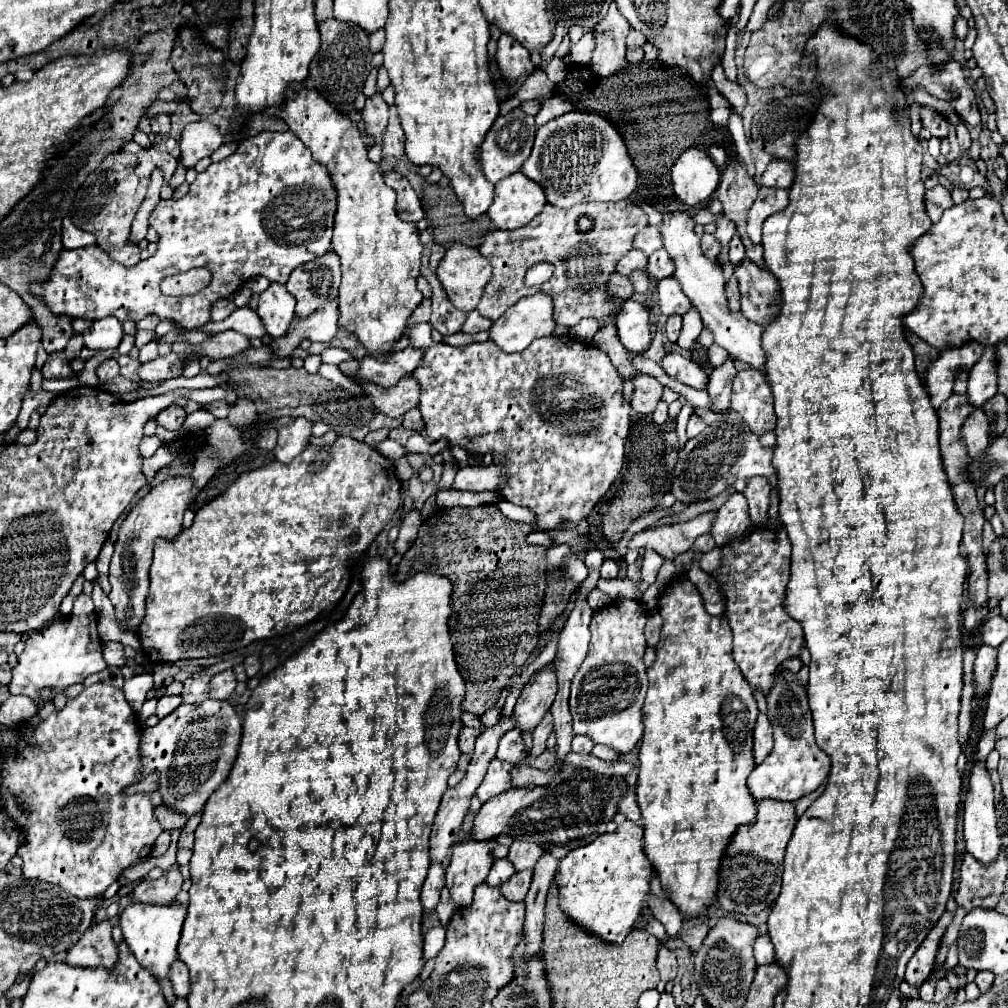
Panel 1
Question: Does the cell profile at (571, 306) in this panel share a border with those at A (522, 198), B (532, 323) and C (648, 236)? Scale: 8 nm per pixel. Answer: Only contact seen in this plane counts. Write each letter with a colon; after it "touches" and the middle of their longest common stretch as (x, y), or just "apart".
A: touches (525, 225)
B: touches (529, 295)
C: touches (638, 234)

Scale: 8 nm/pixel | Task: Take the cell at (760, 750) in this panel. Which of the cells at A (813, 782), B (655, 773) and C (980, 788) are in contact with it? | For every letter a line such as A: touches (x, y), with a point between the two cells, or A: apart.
A: touches (773, 739)
B: touches (753, 739)
C: apart

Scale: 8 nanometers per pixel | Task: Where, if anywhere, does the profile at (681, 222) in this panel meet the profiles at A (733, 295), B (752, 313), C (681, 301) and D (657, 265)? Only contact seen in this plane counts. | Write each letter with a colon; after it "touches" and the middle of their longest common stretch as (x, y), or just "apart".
A: touches (727, 300)
B: touches (751, 320)
C: touches (683, 289)
D: touches (672, 259)

